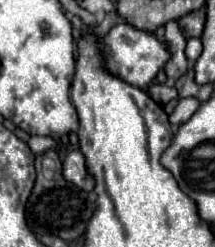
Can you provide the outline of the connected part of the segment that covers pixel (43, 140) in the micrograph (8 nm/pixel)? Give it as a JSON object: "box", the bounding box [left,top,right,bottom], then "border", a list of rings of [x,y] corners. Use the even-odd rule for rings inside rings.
{"box":[29,136,55,154],"border":[[[31,136],[29,138],[29,148],[35,152],[35,154],[41,154],[41,152],[47,152],[49,148],[55,148],[55,140],[49,138],[49,136]]]}

